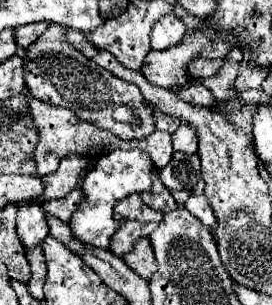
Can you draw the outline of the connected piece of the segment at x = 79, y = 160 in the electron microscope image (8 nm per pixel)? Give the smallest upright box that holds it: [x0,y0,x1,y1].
[32,153,91,204]

